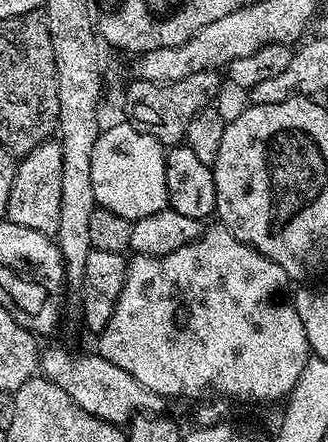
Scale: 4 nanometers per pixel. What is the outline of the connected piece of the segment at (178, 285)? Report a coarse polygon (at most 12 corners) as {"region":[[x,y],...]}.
{"region":[[224,226],[133,254],[96,353],[151,392],[284,399],[283,268]]}

